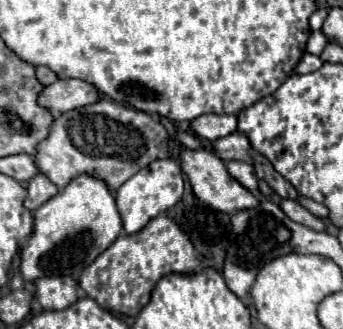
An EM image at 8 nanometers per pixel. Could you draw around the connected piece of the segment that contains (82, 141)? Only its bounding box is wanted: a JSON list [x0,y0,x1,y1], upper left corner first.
[34,99,170,191]

